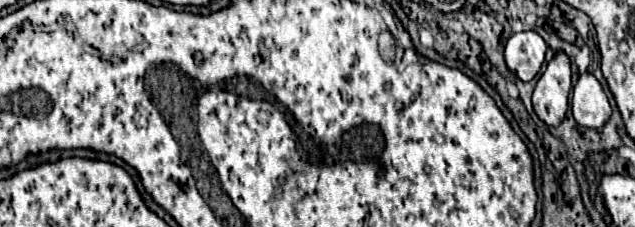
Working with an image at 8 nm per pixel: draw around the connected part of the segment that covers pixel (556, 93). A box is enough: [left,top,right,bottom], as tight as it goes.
[533,51,571,125]

